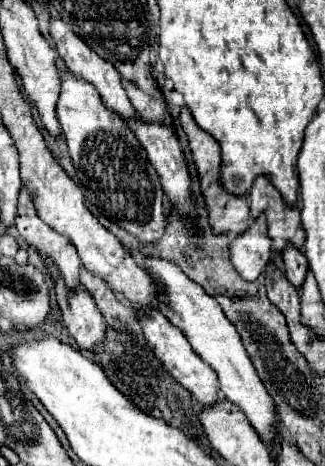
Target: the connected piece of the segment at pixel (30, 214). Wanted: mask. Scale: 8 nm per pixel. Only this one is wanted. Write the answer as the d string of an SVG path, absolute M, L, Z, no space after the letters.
M24 186L20 190L18 200L16 228L28 246L32 246L42 258L52 260L58 276L64 280L64 286L68 290L76 290L80 284L78 282L80 258L72 244L68 244L66 236L54 232L36 216L36 210L32 208L32 200L28 200L28 192L24 192Z

